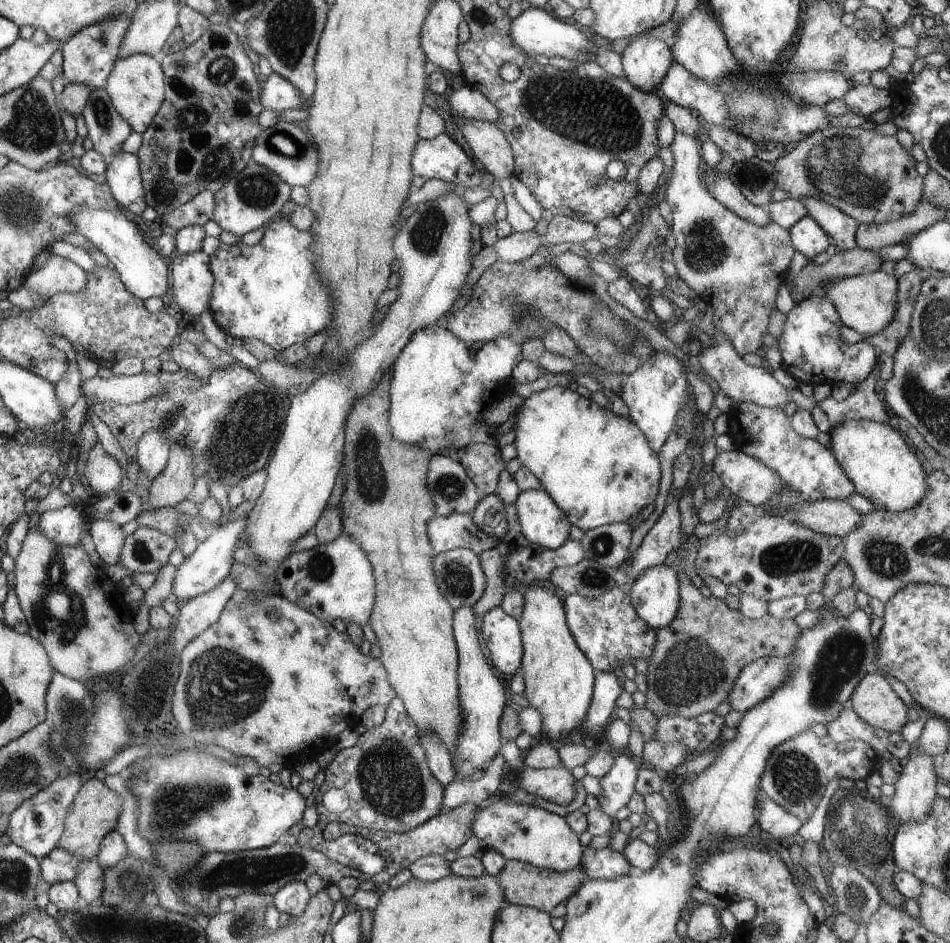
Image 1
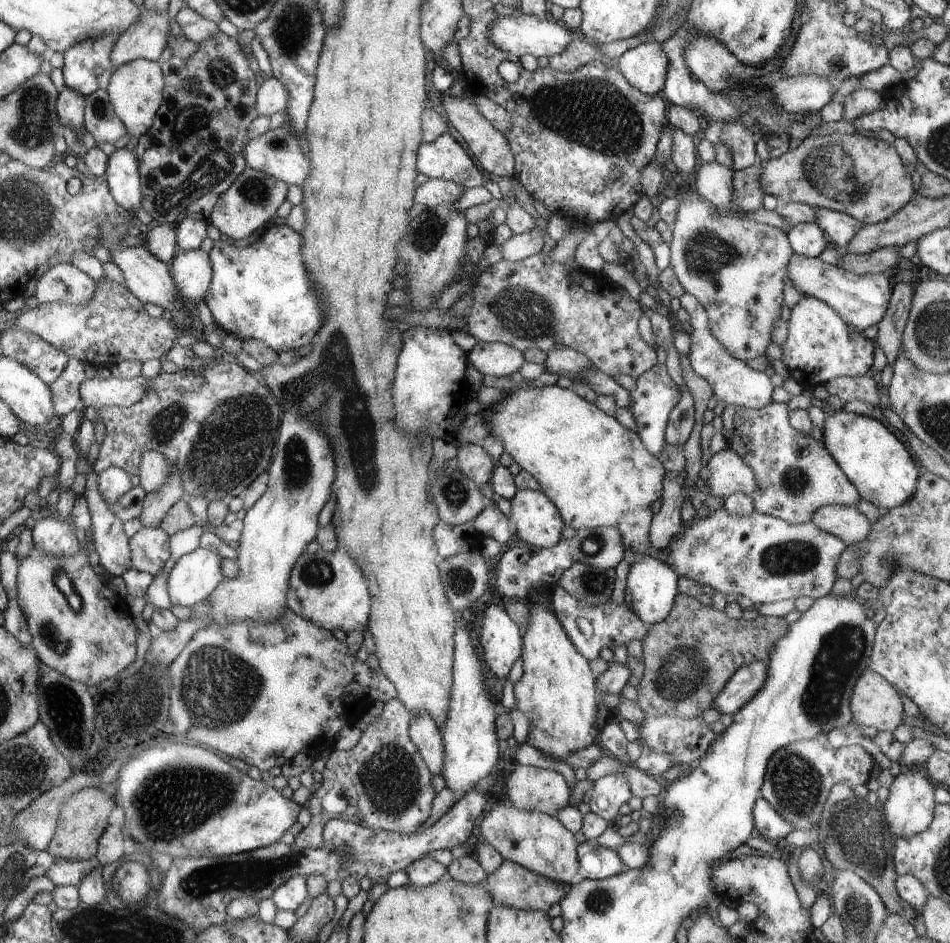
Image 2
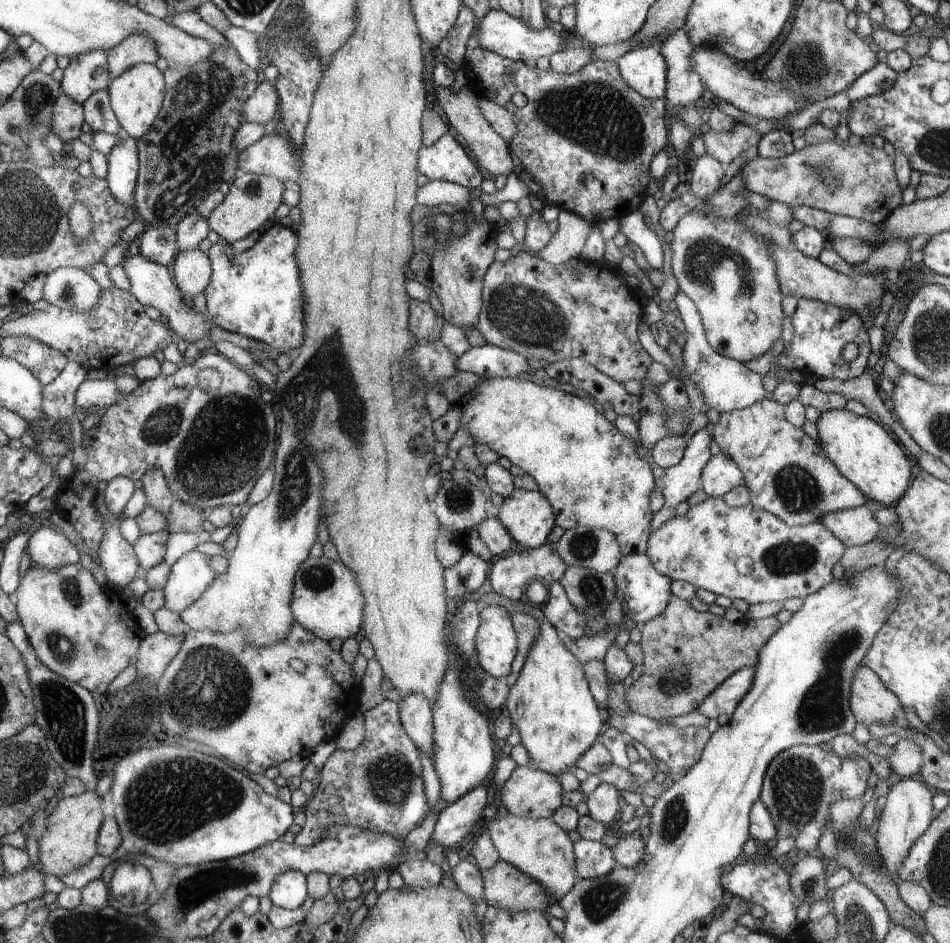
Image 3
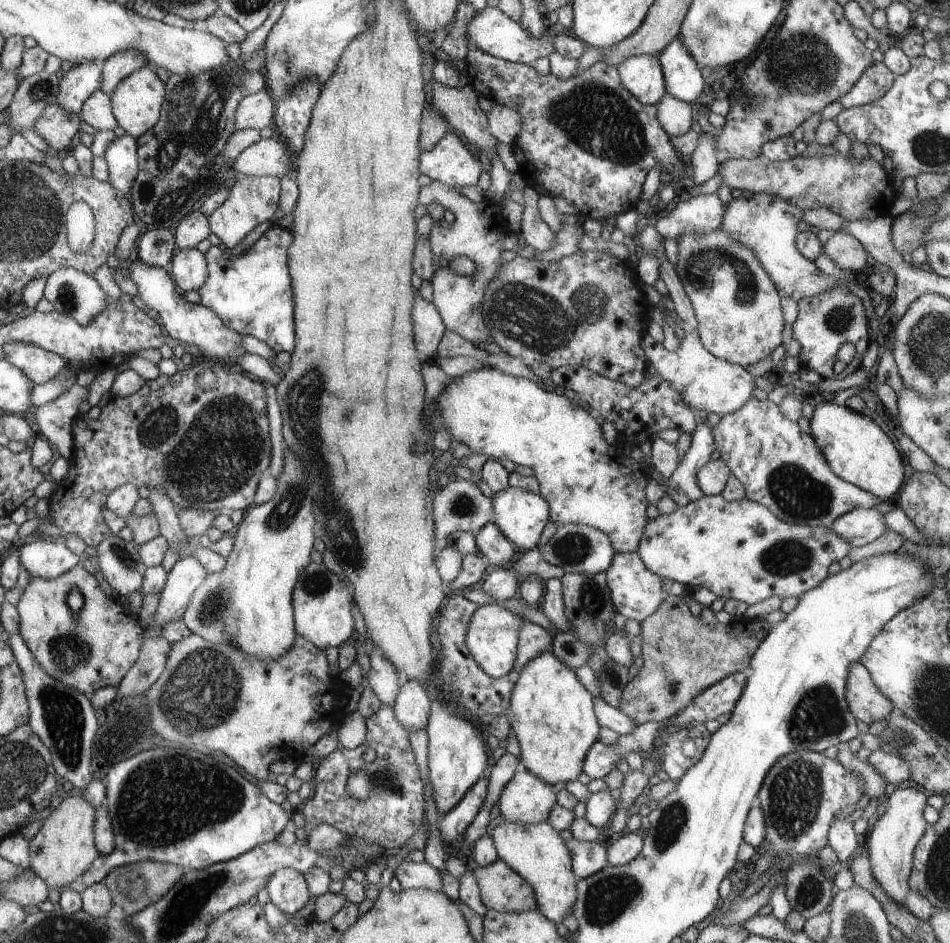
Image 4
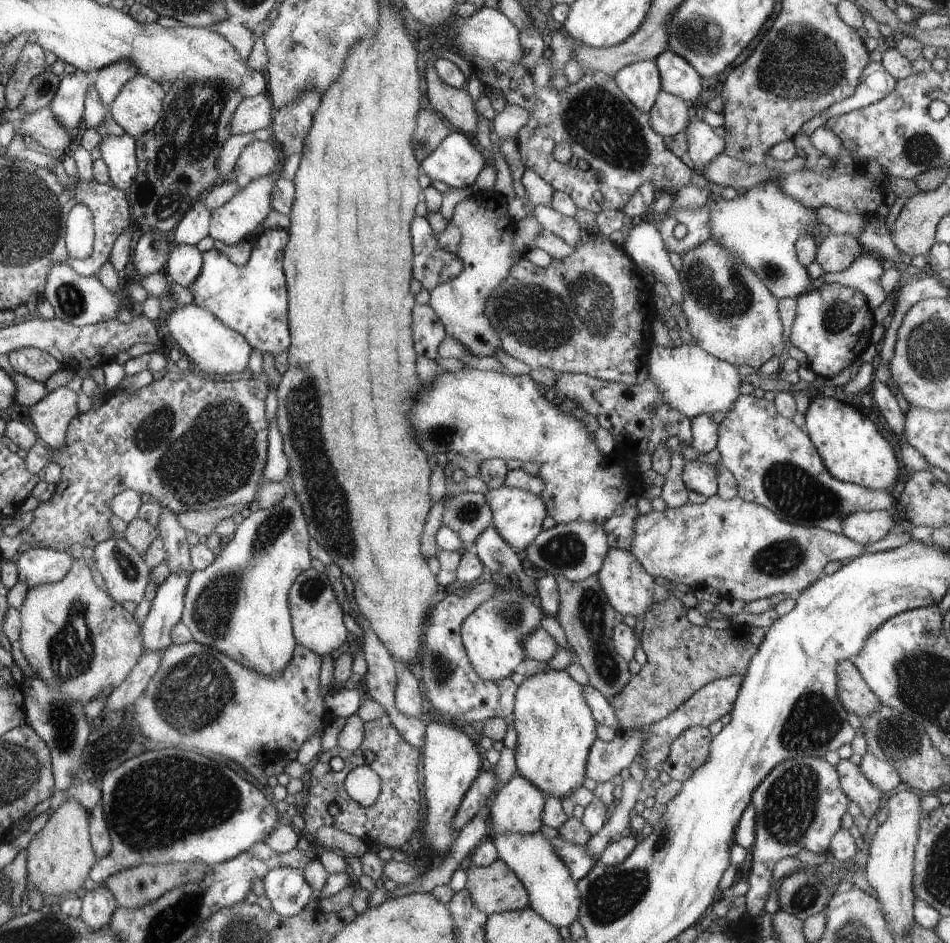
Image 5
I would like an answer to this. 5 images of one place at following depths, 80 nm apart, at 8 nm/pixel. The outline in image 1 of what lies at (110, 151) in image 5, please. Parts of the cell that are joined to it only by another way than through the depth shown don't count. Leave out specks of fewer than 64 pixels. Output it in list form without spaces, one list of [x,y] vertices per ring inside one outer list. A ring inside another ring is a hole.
[[[118,150],[108,162],[105,174],[109,190],[120,208],[142,215],[148,204],[138,156]]]

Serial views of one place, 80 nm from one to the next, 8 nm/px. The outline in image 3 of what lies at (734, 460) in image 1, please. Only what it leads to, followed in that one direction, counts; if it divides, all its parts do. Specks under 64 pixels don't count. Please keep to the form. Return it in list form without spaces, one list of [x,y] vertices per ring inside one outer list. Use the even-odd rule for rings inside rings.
[[[724,452],[713,456],[704,468],[700,480],[701,489],[712,498],[723,498],[732,488],[744,486],[742,470]]]

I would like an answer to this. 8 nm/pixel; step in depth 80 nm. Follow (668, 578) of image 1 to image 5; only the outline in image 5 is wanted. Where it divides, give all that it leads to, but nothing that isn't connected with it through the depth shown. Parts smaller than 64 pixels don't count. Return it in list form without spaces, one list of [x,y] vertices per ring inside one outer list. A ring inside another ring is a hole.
[[[610,549],[596,575],[598,575],[598,582],[608,597],[609,603],[622,616],[638,618],[650,608],[650,605],[654,604],[653,596],[660,591],[655,578],[643,569],[630,550]]]

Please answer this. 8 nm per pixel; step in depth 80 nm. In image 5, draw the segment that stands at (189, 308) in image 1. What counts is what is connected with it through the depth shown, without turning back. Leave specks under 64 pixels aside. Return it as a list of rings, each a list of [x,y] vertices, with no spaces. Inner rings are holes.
[[[179,244],[170,252],[164,272],[176,286],[190,288],[190,284],[200,276],[202,264],[203,253],[196,246]]]

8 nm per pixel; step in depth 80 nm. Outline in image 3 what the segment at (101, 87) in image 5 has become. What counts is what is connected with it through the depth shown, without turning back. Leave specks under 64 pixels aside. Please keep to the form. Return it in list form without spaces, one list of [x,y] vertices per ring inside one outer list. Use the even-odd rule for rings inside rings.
[[[134,32],[128,38],[124,38],[118,46],[108,51],[108,68],[111,81],[118,78],[124,70],[130,66],[144,62],[156,65],[159,59],[157,43],[148,36]]]

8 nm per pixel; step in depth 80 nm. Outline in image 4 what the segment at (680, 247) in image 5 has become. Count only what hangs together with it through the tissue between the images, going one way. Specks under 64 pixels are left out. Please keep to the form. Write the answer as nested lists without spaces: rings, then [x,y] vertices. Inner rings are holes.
[[[724,191],[684,198],[671,212],[659,213],[653,224],[664,241],[670,238],[678,241],[680,232],[686,230],[716,230],[721,227],[726,212],[725,201]]]

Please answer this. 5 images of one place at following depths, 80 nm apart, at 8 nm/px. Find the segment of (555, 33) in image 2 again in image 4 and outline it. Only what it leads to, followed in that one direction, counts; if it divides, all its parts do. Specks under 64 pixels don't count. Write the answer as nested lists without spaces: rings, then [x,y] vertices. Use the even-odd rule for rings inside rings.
[[[487,7],[477,16],[472,18],[468,26],[468,43],[478,46],[478,50],[485,51],[486,54],[495,58],[505,59],[512,63],[532,64],[538,58],[548,57],[557,48],[554,47],[554,40],[547,32],[542,36],[530,34],[518,20],[509,18],[504,11]]]

